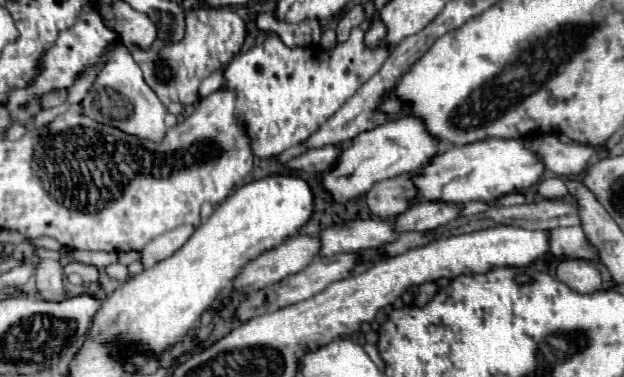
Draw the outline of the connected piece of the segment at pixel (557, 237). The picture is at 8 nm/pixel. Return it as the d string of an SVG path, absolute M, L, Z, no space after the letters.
M582 226L570 228L554 228L550 230L552 250L558 252L558 258L582 258L590 262L598 262L598 250L586 238Z

